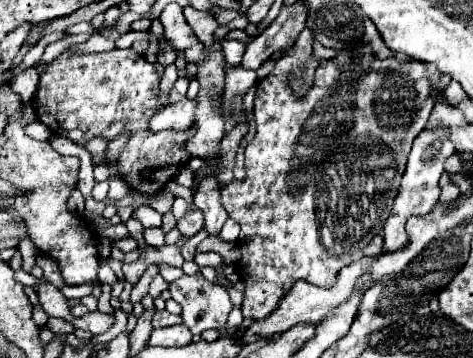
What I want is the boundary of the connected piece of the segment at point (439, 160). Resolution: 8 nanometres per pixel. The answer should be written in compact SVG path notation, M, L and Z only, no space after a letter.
M434 127L430 131L422 131L410 151L408 157L408 165L402 177L402 183L398 187L398 195L394 199L394 207L390 211L390 217L384 223L384 247L382 253L390 253L396 249L402 249L402 245L406 245L406 221L412 215L426 215L430 213L430 209L434 209L438 205L438 197L440 197L440 185L438 179L444 173L444 161L446 157L450 157L454 153L454 145L448 139L450 131L444 127Z

